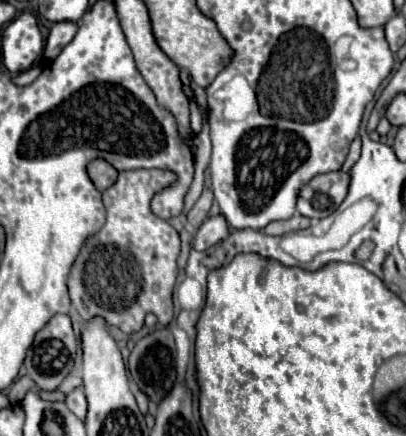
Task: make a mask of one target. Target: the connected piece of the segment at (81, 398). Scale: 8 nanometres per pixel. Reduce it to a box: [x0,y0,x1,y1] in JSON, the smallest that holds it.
[65,388,87,420]

